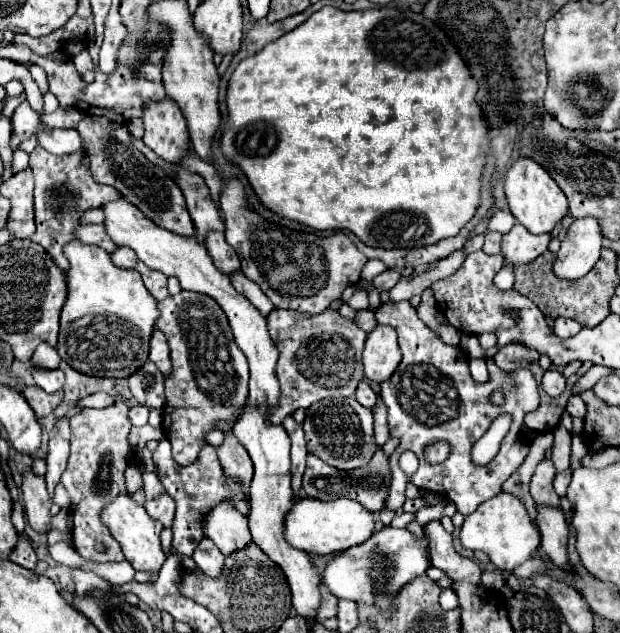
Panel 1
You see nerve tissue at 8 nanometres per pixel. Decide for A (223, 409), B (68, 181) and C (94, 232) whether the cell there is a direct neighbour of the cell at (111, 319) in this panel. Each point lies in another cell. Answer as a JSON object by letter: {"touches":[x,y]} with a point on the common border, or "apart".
{"A":{"touches":[159,314]},"B":{"touches":[66,255]},"C":{"touches":[95,245]}}

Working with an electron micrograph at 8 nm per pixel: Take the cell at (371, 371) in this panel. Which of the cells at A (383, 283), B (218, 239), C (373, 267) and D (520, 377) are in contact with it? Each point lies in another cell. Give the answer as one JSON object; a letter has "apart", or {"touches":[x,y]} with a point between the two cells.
{"A":"apart","B":"apart","C":"apart","D":{"touches":[398,346]}}

